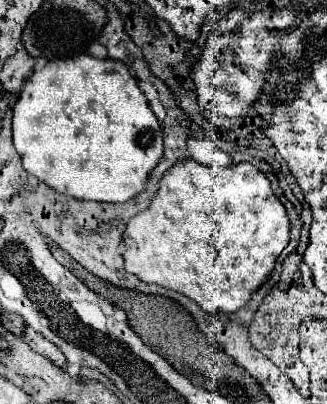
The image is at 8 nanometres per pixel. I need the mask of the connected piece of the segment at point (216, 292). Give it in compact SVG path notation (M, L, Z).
M181 159L161 177L149 207L127 221L123 243L127 247L123 253L125 271L145 283L179 291L209 313L233 313L267 279L275 259L289 243L289 217L281 201L273 195L269 179L255 165L235 163L233 167L209 167L193 159Z

